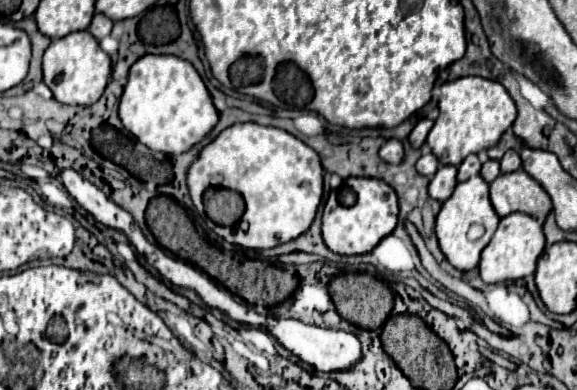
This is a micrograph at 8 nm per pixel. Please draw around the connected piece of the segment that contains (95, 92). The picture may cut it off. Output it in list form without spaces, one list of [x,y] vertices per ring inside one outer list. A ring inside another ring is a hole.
[[[88,30],[72,32],[64,38],[52,40],[48,50],[44,52],[44,84],[52,90],[54,98],[62,104],[70,104],[70,106],[94,104],[106,88],[110,80],[110,72],[112,72],[110,56],[98,46],[98,40],[92,38]]]

